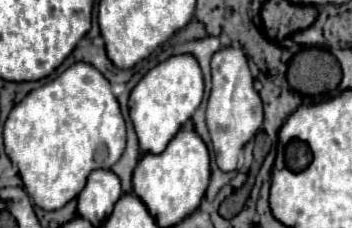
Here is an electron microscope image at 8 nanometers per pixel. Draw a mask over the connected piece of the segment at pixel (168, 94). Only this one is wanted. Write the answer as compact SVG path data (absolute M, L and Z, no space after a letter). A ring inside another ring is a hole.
M172 56L154 66L132 90L128 110L142 154L160 154L178 130L192 118L204 94L204 80L198 62L192 56Z

